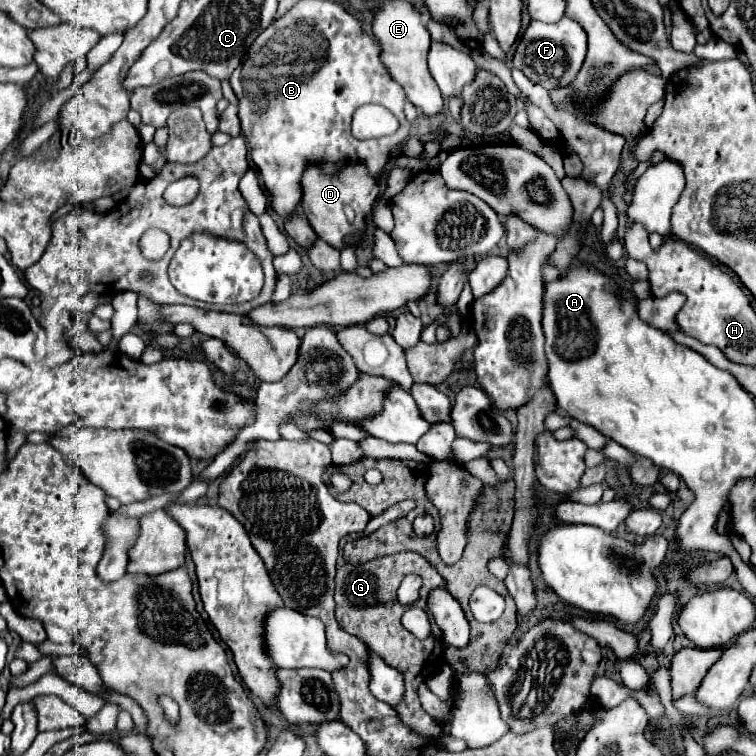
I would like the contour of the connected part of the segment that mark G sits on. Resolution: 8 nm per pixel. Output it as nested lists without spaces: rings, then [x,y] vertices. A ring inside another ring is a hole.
[[[400,552],[394,556],[382,556],[382,558],[376,558],[368,564],[360,564],[360,566],[346,564],[340,560],[338,574],[336,574],[336,596],[334,596],[336,598],[336,618],[346,632],[360,638],[386,664],[390,664],[392,668],[396,668],[404,674],[406,696],[404,696],[404,702],[400,706],[396,706],[404,724],[414,726],[414,730],[420,734],[438,736],[442,728],[434,722],[434,718],[430,718],[422,710],[422,706],[418,706],[418,686],[420,686],[420,682],[424,682],[430,676],[432,668],[436,666],[438,646],[440,646],[440,664],[442,664],[444,646],[442,646],[440,634],[432,634],[426,640],[418,640],[402,626],[400,620],[402,620],[402,614],[406,608],[396,600],[396,590],[398,590],[402,578],[408,574],[418,574],[424,578],[424,588],[420,590],[422,596],[428,596],[434,588],[442,588],[446,584],[444,578],[438,574],[438,570],[434,570],[434,566],[428,560],[418,558],[416,552]]]

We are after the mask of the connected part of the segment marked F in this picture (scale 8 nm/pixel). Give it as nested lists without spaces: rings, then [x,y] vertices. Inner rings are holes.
[[[562,18],[556,24],[544,24],[544,22],[532,22],[522,40],[518,42],[518,48],[514,52],[514,66],[522,70],[532,82],[544,86],[546,90],[552,90],[556,86],[568,86],[574,82],[576,74],[582,68],[586,56],[586,32],[584,28],[572,20]]]

